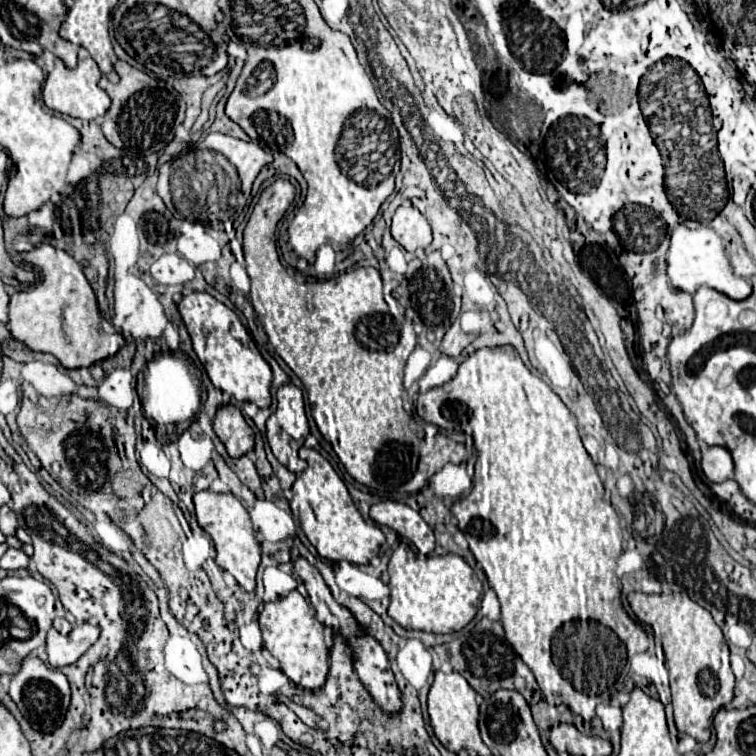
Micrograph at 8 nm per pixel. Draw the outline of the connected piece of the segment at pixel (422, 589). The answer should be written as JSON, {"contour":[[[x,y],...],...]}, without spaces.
{"contour":[[[401,542],[389,560],[391,604],[389,616],[405,630],[451,634],[465,628],[481,604],[481,582],[473,568],[459,554],[419,556]]]}

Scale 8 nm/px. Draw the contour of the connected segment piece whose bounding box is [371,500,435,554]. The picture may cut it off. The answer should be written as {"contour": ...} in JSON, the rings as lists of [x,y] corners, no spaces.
{"contour":[[[379,502],[371,506],[371,518],[377,524],[393,528],[399,536],[409,538],[421,554],[429,554],[435,548],[435,536],[433,530],[427,526],[427,522],[421,518],[419,512],[409,508],[407,504],[399,502]]]}

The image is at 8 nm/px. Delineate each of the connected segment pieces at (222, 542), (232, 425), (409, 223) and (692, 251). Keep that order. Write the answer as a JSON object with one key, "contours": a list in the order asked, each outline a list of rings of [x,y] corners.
{"contours":[[[[211,490],[197,492],[193,496],[193,502],[195,502],[197,524],[211,536],[215,544],[217,566],[233,574],[235,580],[245,590],[255,590],[255,574],[261,564],[261,548],[259,542],[255,540],[255,532],[251,528],[251,518],[247,514],[247,508],[233,494],[217,494]]],[[[227,404],[217,410],[217,416],[213,420],[213,430],[219,436],[219,440],[225,444],[227,454],[231,458],[239,458],[253,450],[255,438],[251,426],[245,422],[239,408]]],[[[405,200],[393,214],[391,234],[407,252],[415,252],[417,248],[427,248],[431,244],[431,226],[409,200]]],[[[677,224],[673,234],[671,234],[671,244],[667,248],[665,254],[665,264],[667,264],[667,278],[669,278],[669,286],[673,290],[681,290],[681,292],[689,292],[695,294],[699,286],[711,286],[717,292],[733,298],[733,300],[745,300],[751,296],[753,288],[745,278],[739,278],[729,262],[729,256],[723,248],[723,240],[721,236],[711,230],[711,228],[697,228],[691,230],[683,224]]]]}

